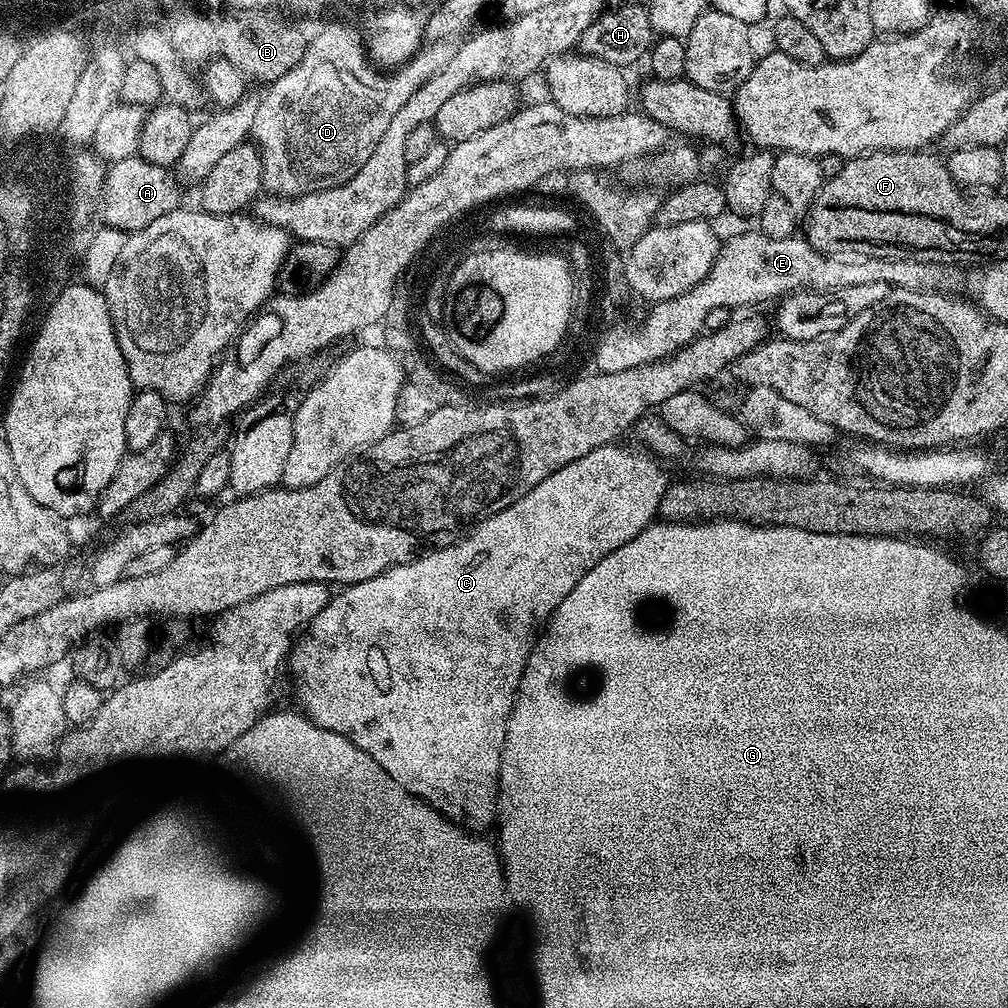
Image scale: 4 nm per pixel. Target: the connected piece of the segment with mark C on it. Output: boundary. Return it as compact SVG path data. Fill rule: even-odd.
M620 442L598 446L598 450L590 450L590 454L562 466L562 470L554 470L550 478L542 478L534 490L518 498L518 502L506 506L506 510L498 510L498 514L481 520L474 530L456 543L445 548L431 549L366 582L341 587L337 591L340 593L337 596L335 593L328 605L318 610L316 617L306 625L302 635L293 643L290 653L292 676L300 691L299 707L308 719L326 730L352 737L353 742L366 750L366 754L370 754L370 758L374 758L374 762L378 762L378 766L382 766L382 770L394 777L409 794L424 800L430 807L437 808L447 820L465 830L484 830L484 816L480 816L480 812L498 816L500 767L504 757L504 743L508 741L508 719L520 689L526 662L538 639L540 616L551 617L562 598L566 598L566 594L570 594L570 590L582 582L582 574L594 570L594 566L598 566L606 554L614 554L618 546L626 546L630 538L638 538L638 534L642 534L642 530L646 530L657 519L660 499L669 490L670 479L664 473L664 464L652 452L637 447L623 448Z

